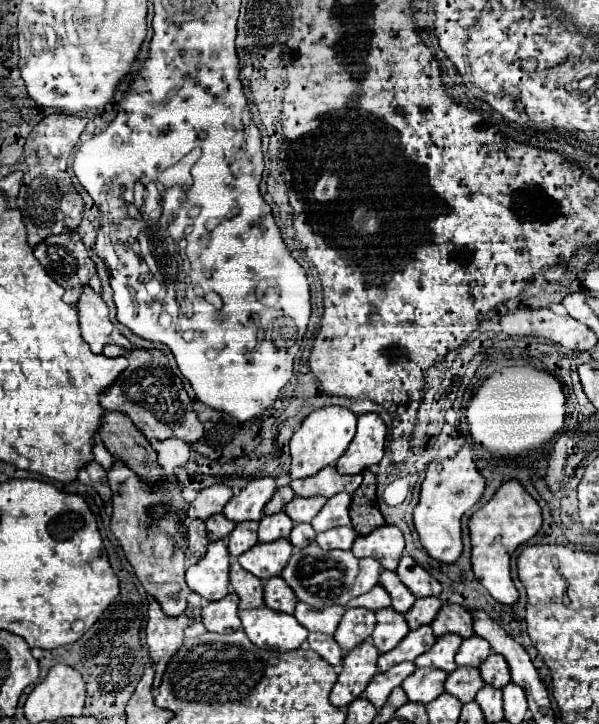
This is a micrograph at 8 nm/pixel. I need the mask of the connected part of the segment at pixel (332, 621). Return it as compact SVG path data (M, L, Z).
M297 603L295 619L307 631L319 631L319 633L333 635L343 613L345 613L345 607L341 607L341 605L331 605L331 607L325 607L325 609L313 609L307 603Z

